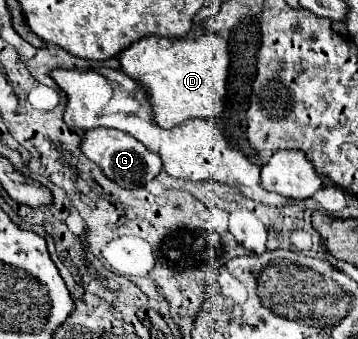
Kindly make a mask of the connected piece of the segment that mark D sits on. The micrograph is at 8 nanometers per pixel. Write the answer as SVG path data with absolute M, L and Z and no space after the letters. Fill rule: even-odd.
M218 34L200 38L146 36L118 54L120 70L148 92L154 124L174 128L190 118L214 118L224 110L228 78L228 44Z

